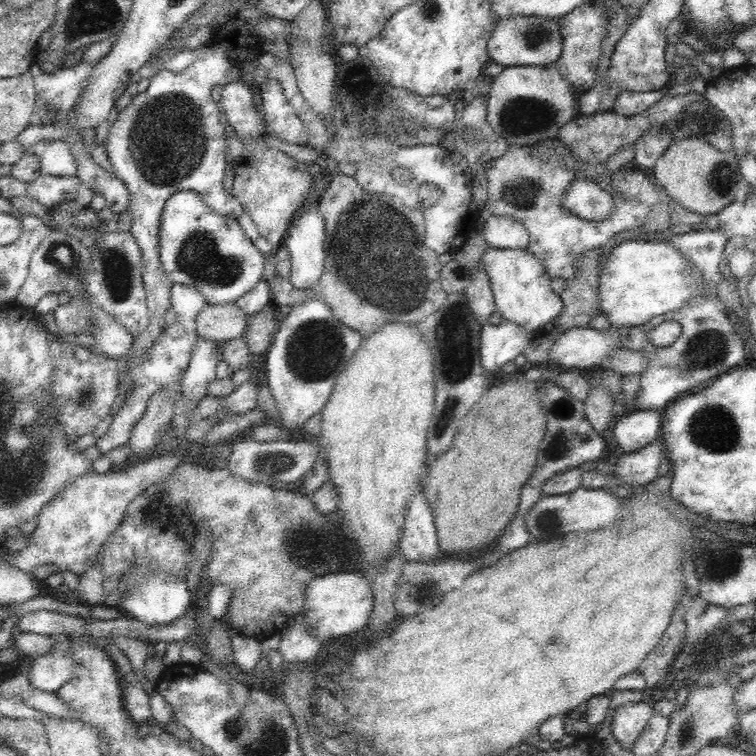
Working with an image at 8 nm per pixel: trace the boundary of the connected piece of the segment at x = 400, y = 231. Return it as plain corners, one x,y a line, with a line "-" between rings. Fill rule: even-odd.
338,173
328,181
328,186
324,190
324,194
319,197
316,207
320,211
320,215
324,217
325,224
325,267
322,276
319,278
319,283
313,288
318,299
324,301
330,307
334,318
337,318
343,325
346,325
350,330
358,331
363,339
372,336
377,330
383,326
396,323
408,322
408,324
416,324
422,322
426,316
430,316
436,312
438,308
444,304
447,297
447,292
439,283
441,273
441,264
438,262
438,255
430,250
425,245
425,218
423,217
422,208
410,208
404,204
401,198
390,196
389,194
368,194
357,183
354,176

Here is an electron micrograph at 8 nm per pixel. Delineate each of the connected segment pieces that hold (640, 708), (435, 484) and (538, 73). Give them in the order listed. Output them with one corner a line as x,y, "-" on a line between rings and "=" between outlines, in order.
626,702
612,712
612,730
614,738
626,750
631,750
642,730
653,714
650,702
=
519,376
512,378
512,380
504,380
502,384
492,384
492,386
482,394
482,397
470,412
462,417
450,450
446,450
444,454
440,454
440,456
428,466
428,470
426,470
427,474
421,480
424,495
426,495
428,505
433,513
433,521
436,525
435,529
443,557
456,557
460,552
480,550
480,548
488,546
488,544
494,542
494,540
500,536
500,532
504,532
504,528
514,520
514,514
516,514
518,502
520,502
520,490
522,490
522,486
526,484
526,480
530,478
537,461
539,449
547,430
547,418
548,416
543,411
542,404
539,401
539,383
527,382
525,377
=
556,65
504,67
488,89
486,95
488,126
496,135
503,136
510,145
532,146
542,141
553,140
561,126
576,116
578,93
573,90
566,78
562,77

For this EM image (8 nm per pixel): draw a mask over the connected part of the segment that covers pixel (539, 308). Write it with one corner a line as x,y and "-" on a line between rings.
489,246
481,259
491,282
495,310
503,318
531,333
549,324
560,314
563,307
561,295
554,293
544,265
527,248
503,249

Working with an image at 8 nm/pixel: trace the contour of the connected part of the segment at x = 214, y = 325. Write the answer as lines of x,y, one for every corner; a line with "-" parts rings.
205,302
197,314
196,330
202,340
222,344
245,333
249,316
235,302

